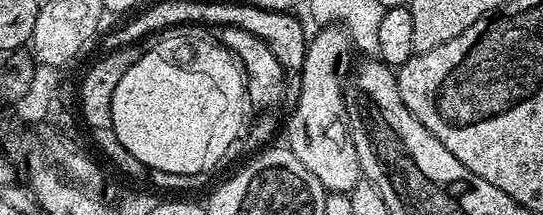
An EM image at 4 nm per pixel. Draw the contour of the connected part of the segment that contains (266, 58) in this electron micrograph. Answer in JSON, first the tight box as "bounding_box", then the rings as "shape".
{"bounding_box":[217,26,286,148],"shape":[[[223,26],[217,31],[218,38],[223,47],[229,50],[231,55],[242,65],[242,70],[246,73],[246,82],[244,81],[244,94],[248,99],[248,106],[251,111],[254,110],[258,115],[254,118],[254,123],[249,123],[248,130],[252,133],[245,135],[246,142],[254,148],[262,148],[267,145],[266,138],[274,134],[274,129],[278,126],[278,109],[283,109],[286,100],[286,81],[284,80],[284,68],[280,68],[280,60],[276,60],[272,48],[260,40],[260,36],[252,36],[252,32],[244,32],[235,26]]]}

